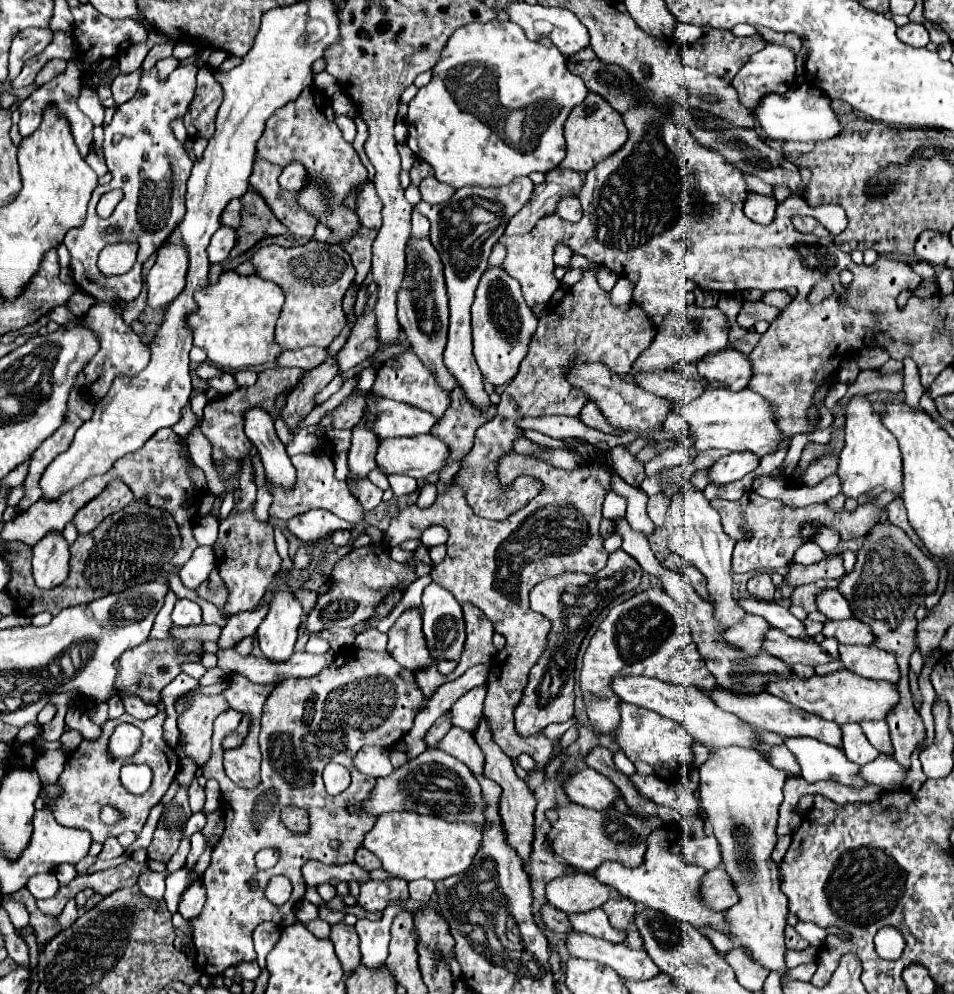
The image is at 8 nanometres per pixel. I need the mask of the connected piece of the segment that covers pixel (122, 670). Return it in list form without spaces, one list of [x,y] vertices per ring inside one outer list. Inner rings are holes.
[[[175,637],[167,639],[149,639],[141,643],[139,647],[133,647],[125,651],[119,659],[119,673],[115,691],[137,695],[147,705],[159,705],[161,703],[161,691],[181,673],[183,663],[197,663],[203,657],[205,649],[201,641],[179,641]]]

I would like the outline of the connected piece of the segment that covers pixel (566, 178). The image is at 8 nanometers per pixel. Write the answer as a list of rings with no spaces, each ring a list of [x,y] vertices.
[[[553,169],[547,173],[547,181],[541,185],[535,185],[531,199],[523,205],[523,209],[511,217],[507,223],[505,233],[507,235],[521,235],[529,233],[529,229],[535,227],[535,223],[549,215],[555,213],[557,203],[567,197],[567,195],[577,195],[583,187],[583,175],[571,169]]]

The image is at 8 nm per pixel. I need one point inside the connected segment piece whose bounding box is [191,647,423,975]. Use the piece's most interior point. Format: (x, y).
(363, 698)

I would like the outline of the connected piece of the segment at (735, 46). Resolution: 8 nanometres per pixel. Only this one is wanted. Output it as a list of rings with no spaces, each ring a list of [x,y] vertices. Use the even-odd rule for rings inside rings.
[[[711,29],[709,33],[705,33],[703,37],[699,37],[695,43],[687,45],[683,51],[681,51],[681,57],[683,57],[683,63],[687,67],[697,67],[705,73],[713,73],[725,81],[731,81],[737,71],[749,61],[749,57],[757,51],[761,51],[763,47],[767,45],[767,41],[757,33],[757,35],[751,35],[751,37],[735,37],[731,31],[717,31],[717,29]]]

